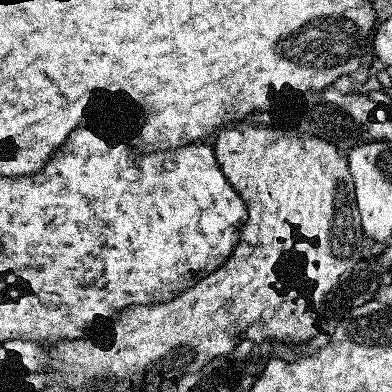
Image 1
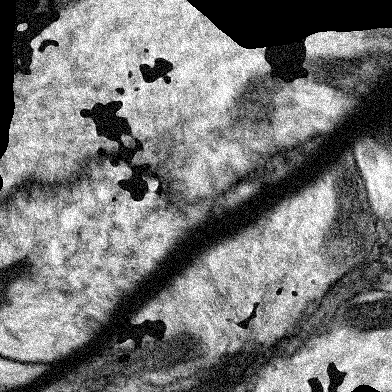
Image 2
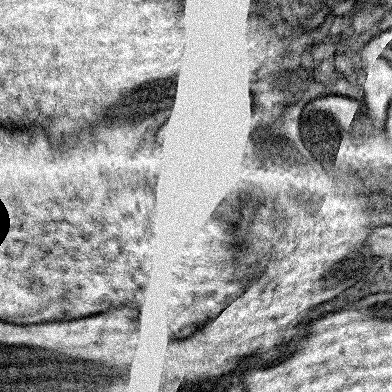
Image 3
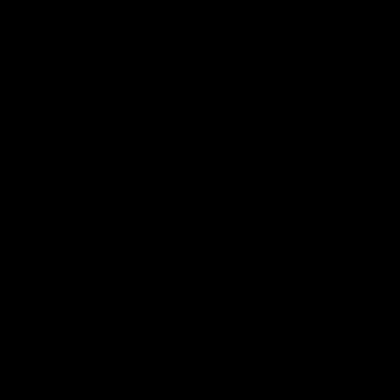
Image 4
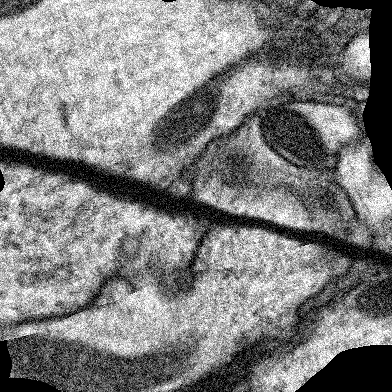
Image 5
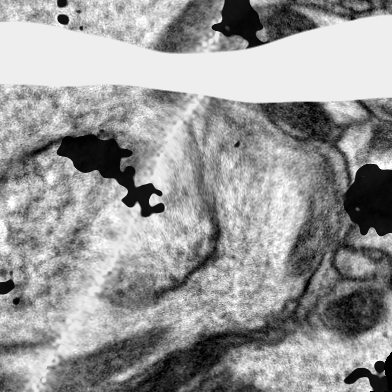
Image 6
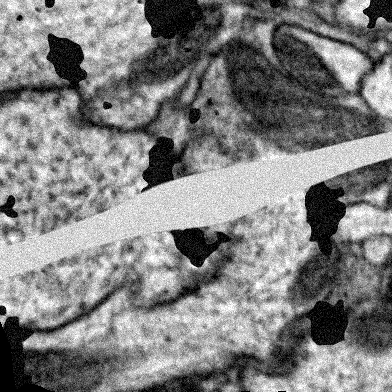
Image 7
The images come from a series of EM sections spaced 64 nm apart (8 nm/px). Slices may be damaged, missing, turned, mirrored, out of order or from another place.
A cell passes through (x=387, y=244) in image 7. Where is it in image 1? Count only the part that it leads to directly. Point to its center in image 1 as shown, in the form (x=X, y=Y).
(x=387, y=294)

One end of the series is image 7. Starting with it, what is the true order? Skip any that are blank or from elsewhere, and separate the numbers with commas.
7, 3, 5, 6, 2, 1

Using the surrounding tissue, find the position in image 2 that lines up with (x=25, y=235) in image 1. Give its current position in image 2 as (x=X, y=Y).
(x=61, y=260)

